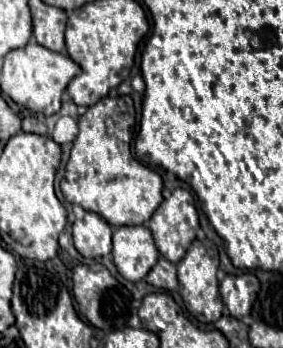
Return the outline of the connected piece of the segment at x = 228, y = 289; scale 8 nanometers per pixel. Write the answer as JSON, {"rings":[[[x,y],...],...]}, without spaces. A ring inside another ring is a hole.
{"rings":[[[254,274],[226,276],[220,282],[222,302],[230,310],[232,318],[244,318],[246,314],[250,314],[258,290],[260,290],[260,282]]]}

